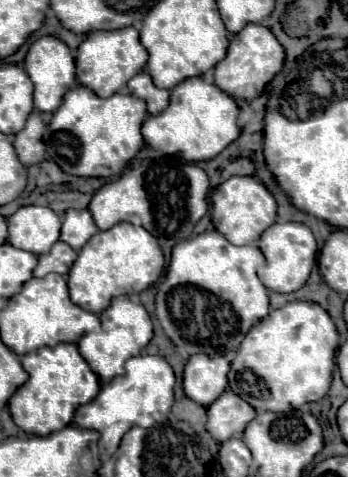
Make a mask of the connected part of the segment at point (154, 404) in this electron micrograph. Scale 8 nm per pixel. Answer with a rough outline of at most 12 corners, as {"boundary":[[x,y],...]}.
{"boundary":[[160,355],[130,357],[124,375],[76,409],[112,455],[122,435],[167,420],[174,371]]}

